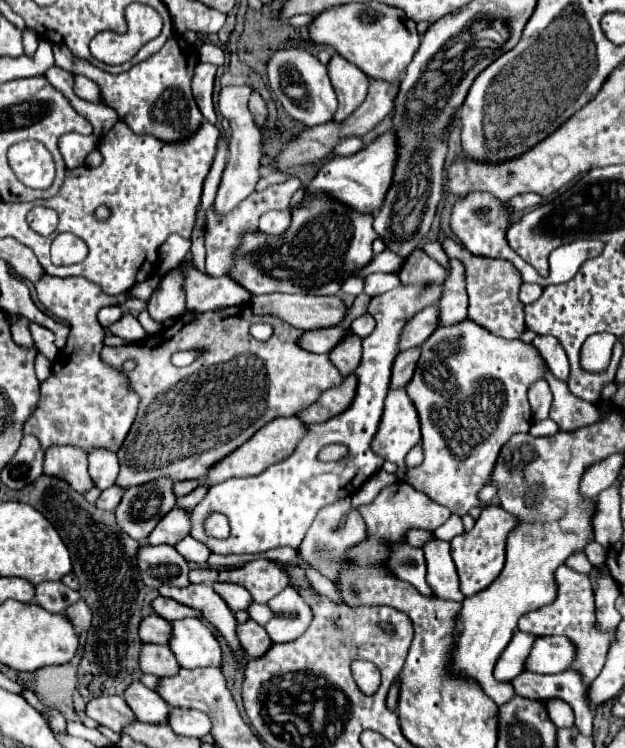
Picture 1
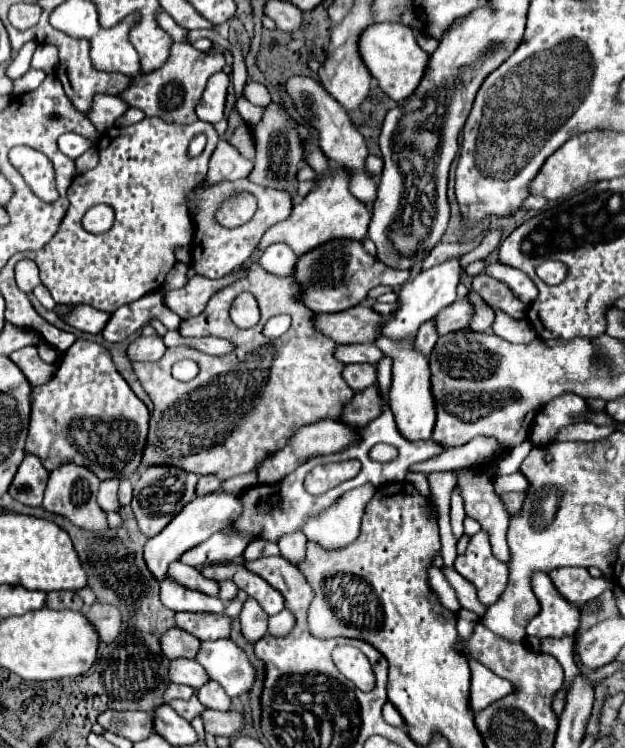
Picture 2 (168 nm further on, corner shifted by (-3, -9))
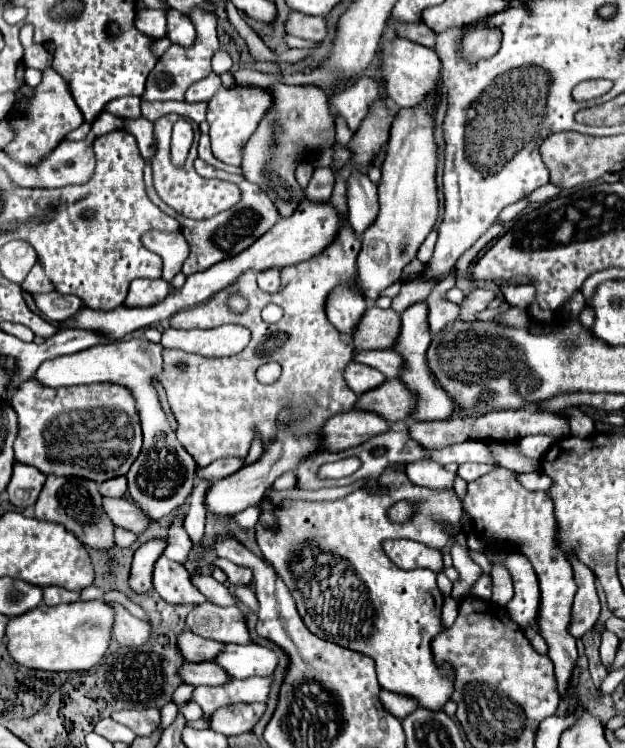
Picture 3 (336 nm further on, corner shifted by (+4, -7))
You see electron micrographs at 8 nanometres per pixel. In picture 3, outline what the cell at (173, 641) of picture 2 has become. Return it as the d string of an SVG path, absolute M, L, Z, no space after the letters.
M183 631L179 635L179 649L187 661L215 661L217 655L225 649L225 643L199 637L193 631Z

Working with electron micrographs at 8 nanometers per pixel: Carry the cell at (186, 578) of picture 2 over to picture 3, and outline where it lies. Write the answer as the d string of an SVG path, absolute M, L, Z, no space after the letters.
M195 575L191 579L193 579L193 585L207 597L207 601L211 601L219 607L237 605L237 599L229 593L229 589L225 585L221 585L219 581L215 581L211 575Z

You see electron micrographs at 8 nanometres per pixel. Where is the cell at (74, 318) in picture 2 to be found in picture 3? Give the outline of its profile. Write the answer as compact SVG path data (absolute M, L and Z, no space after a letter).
M57 291L45 293L45 295L33 295L33 301L37 309L53 323L61 323L65 319L71 319L81 309L81 299L73 295L61 295Z

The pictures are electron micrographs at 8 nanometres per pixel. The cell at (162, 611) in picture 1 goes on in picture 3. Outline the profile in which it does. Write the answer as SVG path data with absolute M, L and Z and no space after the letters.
M203 603L189 613L187 627L201 637L221 643L253 643L245 615L239 607L217 607L213 603Z

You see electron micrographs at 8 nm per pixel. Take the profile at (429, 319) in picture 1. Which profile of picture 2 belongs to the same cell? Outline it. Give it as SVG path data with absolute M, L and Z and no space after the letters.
M466 299L454 301L452 305L444 307L444 309L434 317L434 325L436 325L438 335L466 329L470 315L472 315L472 305L470 305Z

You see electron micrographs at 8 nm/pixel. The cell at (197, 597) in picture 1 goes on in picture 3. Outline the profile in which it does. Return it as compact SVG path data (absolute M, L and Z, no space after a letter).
M161 555L153 569L153 587L167 603L205 603L205 597L191 583L185 565Z

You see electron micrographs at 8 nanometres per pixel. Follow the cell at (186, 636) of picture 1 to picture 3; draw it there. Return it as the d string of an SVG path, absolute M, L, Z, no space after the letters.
M227 645L219 655L219 665L233 679L247 679L255 675L273 675L279 657L273 649L263 645Z

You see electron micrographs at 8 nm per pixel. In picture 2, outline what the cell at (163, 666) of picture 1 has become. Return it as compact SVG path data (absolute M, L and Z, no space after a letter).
M176 659L176 661L170 661L170 681L198 689L208 681L208 675L200 665L196 665L196 661Z

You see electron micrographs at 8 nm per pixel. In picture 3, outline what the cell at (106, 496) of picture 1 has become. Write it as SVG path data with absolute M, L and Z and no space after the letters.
M117 477L101 483L101 495L103 497L123 497L127 493L127 479Z

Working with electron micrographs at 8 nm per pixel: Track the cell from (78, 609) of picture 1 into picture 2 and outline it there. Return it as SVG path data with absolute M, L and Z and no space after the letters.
M94 603L86 613L88 623L100 633L100 641L110 643L120 633L120 611L114 605Z

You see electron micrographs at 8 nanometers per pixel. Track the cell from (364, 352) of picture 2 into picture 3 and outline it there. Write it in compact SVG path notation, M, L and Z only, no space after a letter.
M387 349L387 351L359 351L355 361L379 369L387 379L397 379L397 377L401 377L401 371L403 371L403 359L393 349Z

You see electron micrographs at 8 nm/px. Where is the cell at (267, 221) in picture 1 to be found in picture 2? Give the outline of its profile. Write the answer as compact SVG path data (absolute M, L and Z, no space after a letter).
M276 243L276 245L268 245L268 249L264 251L264 255L260 257L260 265L278 277L288 277L294 271L294 263L296 263L296 255L292 253L292 249L288 249L288 245L284 243Z

